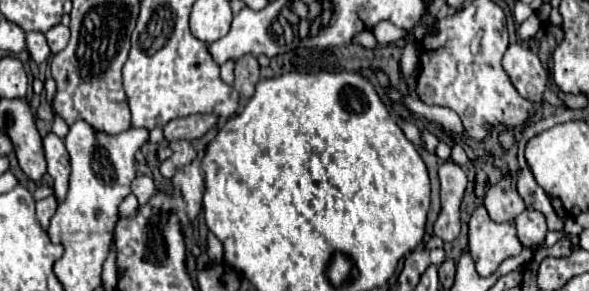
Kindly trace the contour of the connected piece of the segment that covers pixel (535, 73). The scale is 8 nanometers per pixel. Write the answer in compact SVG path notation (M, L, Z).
M510 44L502 66L522 98L530 102L542 102L546 72L536 54L532 54L528 48L522 48L520 44Z

